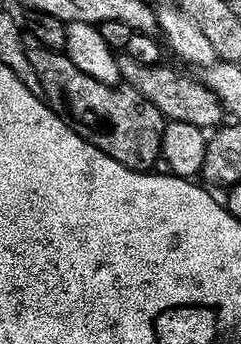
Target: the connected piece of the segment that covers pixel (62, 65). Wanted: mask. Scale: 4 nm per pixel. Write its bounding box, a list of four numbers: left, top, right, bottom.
[26,36,168,171]

